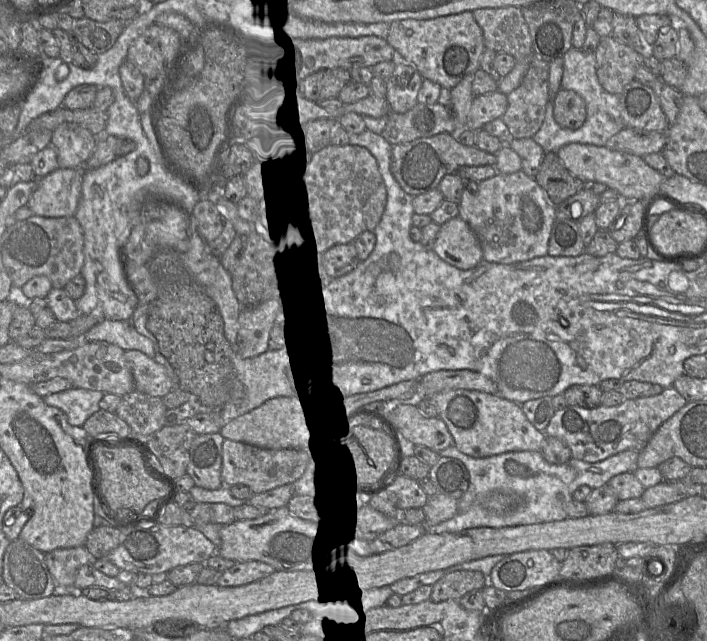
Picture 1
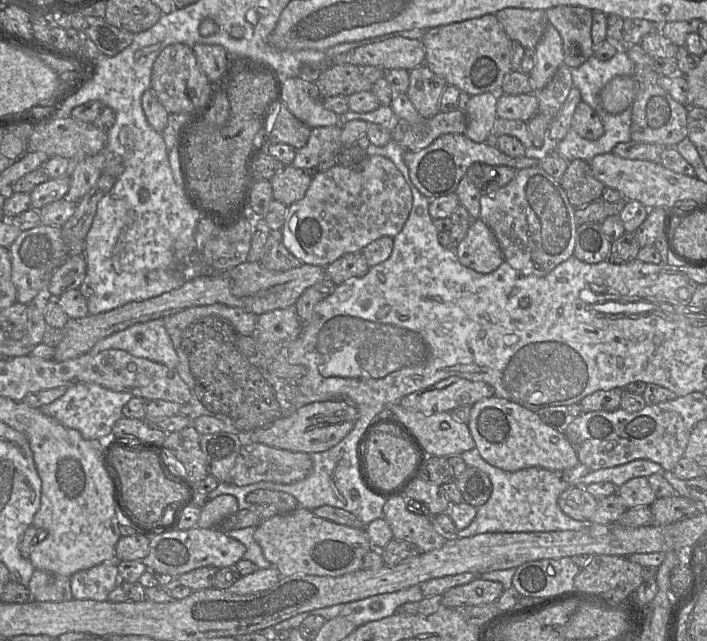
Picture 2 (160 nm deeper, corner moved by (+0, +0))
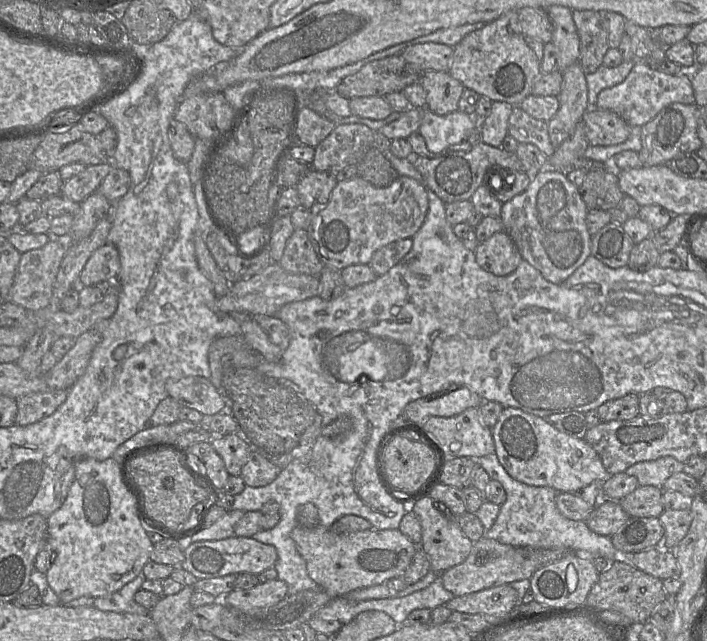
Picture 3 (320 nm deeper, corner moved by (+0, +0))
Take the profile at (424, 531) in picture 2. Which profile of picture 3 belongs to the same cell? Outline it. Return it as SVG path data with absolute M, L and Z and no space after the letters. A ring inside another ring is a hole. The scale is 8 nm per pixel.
M428 495L410 505L409 508L408 511L412 511L420 521L422 535L419 550L427 554L431 563L431 571L441 574L466 560L474 542L462 532L456 522L457 517L444 504L433 500Z

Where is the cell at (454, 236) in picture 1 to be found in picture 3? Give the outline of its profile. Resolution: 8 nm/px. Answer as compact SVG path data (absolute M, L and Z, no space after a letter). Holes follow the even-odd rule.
M505 231L480 242L474 253L478 265L496 276L512 273L522 261L519 250Z

